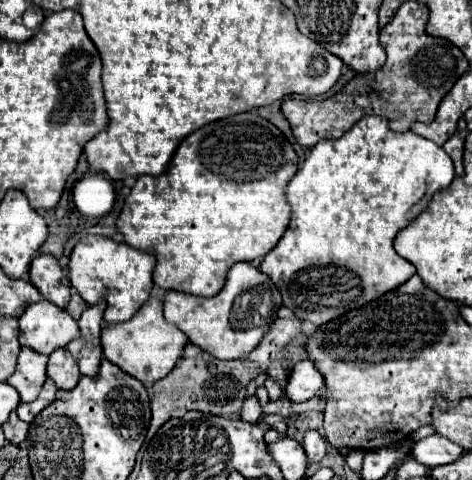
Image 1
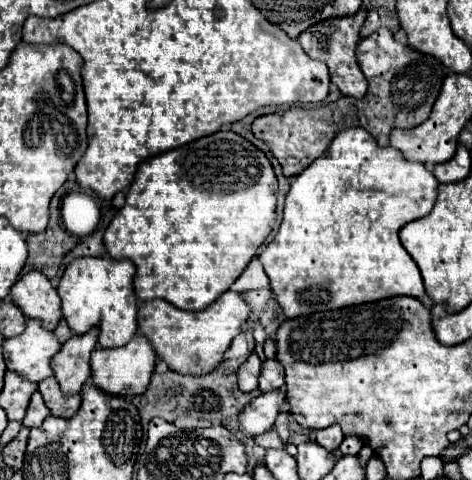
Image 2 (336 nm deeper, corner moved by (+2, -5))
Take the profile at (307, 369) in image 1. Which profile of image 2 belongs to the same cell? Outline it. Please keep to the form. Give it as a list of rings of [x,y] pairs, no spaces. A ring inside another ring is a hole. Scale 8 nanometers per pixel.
[[[282,390],[266,392],[256,396],[240,414],[240,428],[244,434],[258,436],[276,422],[280,406],[286,402],[286,396]]]

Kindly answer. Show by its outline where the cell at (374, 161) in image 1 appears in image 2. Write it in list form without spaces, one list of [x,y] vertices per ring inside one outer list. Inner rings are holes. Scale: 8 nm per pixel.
[[[364,128],[342,130],[332,140],[330,148],[294,178],[286,196],[280,230],[258,256],[284,314],[294,318],[392,296],[424,298],[420,270],[400,244],[398,232],[414,218],[426,216],[436,202],[436,194],[438,180],[422,162],[406,160],[394,146],[378,146]]]

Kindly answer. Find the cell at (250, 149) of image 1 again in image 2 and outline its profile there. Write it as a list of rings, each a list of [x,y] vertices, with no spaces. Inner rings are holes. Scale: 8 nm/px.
[[[220,130],[220,132],[214,132],[214,134],[204,136],[204,138],[198,138],[198,140],[190,142],[190,144],[184,144],[184,146],[180,146],[176,150],[162,152],[162,154],[142,162],[138,166],[138,172],[136,172],[136,178],[134,178],[132,186],[128,188],[124,208],[114,216],[114,220],[110,222],[110,226],[104,232],[104,244],[106,244],[108,254],[114,260],[128,258],[128,260],[134,262],[134,266],[136,266],[134,290],[138,290],[140,300],[162,298],[162,300],[174,304],[176,308],[198,312],[202,308],[208,308],[210,302],[214,302],[220,294],[224,294],[234,284],[234,280],[244,272],[248,262],[258,254],[258,248],[270,236],[270,232],[274,228],[274,222],[276,222],[276,192],[278,192],[278,178],[274,174],[270,158],[262,150],[258,150],[252,142],[242,138],[240,134],[236,134],[232,130]]]

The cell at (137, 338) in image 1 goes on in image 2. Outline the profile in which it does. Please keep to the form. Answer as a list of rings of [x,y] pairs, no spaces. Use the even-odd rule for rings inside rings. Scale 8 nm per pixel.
[[[134,336],[126,346],[120,348],[96,348],[92,352],[92,378],[94,384],[104,390],[118,396],[136,396],[144,394],[144,390],[150,384],[150,378],[154,374],[156,366],[156,352],[152,344],[146,340],[146,336]]]

